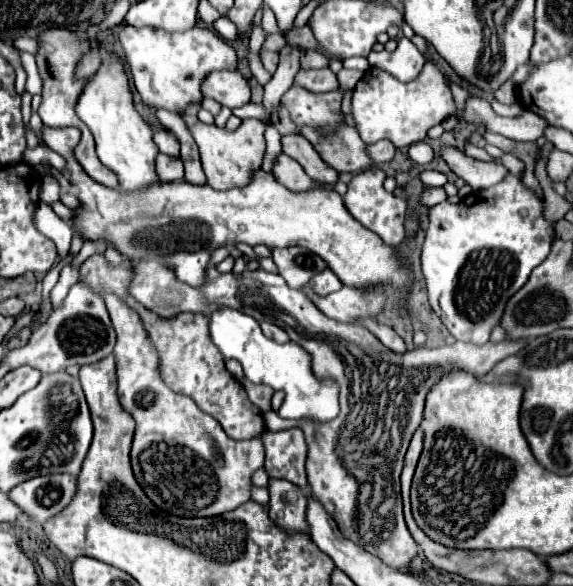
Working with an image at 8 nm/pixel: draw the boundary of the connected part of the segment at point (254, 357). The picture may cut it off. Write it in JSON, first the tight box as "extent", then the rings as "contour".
{"extent":[208,307,340,423],"contour":[[[220,307],[208,315],[210,319],[210,337],[224,359],[236,359],[248,381],[270,385],[274,391],[284,391],[284,405],[280,407],[278,415],[284,419],[310,419],[314,423],[328,423],[340,413],[338,401],[338,383],[334,379],[318,379],[312,371],[312,357],[306,353],[298,343],[276,343],[270,341],[256,319],[250,315]]]}

